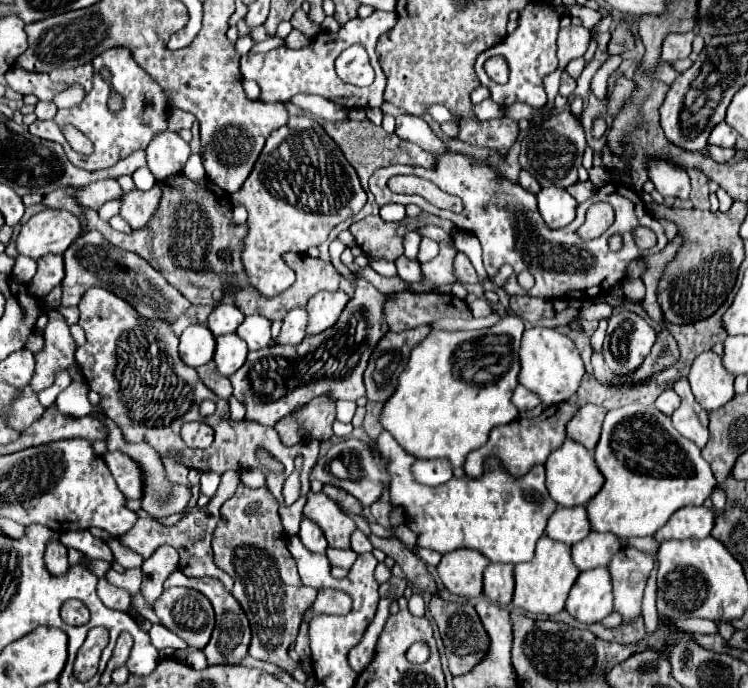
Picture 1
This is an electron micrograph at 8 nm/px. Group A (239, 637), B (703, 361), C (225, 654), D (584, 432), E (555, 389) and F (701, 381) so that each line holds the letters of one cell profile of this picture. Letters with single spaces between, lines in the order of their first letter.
A C
B F
D
E

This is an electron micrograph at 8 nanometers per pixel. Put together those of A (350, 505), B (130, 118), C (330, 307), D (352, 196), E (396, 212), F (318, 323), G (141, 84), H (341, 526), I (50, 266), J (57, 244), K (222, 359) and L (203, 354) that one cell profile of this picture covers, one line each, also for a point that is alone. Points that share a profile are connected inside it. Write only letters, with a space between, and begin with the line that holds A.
A
B G
C F
D
E
H
I
J
K
L

